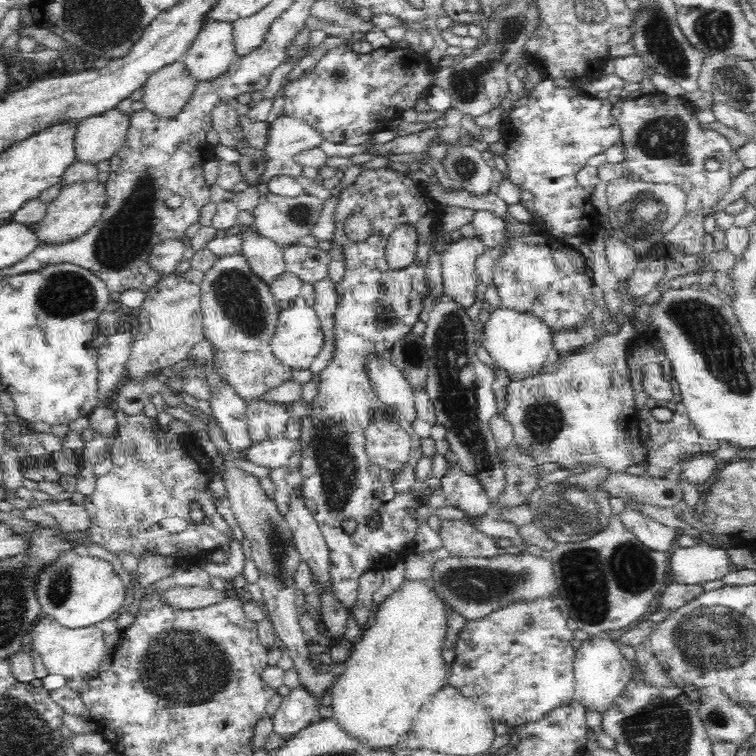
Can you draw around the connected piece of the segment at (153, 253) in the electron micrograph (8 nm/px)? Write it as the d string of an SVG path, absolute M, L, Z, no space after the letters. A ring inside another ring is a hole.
M167 239L156 244L150 250L148 267L160 276L176 275L178 264L183 259L182 254L185 246L180 239Z

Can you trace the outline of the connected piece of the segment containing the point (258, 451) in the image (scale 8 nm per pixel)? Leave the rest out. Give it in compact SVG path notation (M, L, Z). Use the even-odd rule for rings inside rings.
M277 437L276 439L265 439L251 446L247 450L247 459L256 465L276 469L288 465L289 458L295 453L292 440Z

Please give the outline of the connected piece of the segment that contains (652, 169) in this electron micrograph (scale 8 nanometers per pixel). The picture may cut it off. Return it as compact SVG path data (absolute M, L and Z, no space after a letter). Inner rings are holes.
M659 92L634 100L619 100L612 106L613 117L621 128L625 176L644 182L674 185L684 191L685 212L662 240L680 247L686 254L702 253L703 222L711 207L728 192L734 177L730 157L732 144L717 131L702 128L702 122L694 116L694 108L682 96L666 96ZM708 158L716 158L720 168L706 170L704 162Z

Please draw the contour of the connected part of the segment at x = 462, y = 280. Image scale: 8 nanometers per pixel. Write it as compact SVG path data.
M476 236L461 238L452 242L441 256L443 296L448 297L450 303L464 311L470 310L476 302L474 263L486 249L486 244Z

